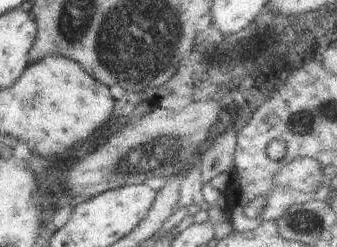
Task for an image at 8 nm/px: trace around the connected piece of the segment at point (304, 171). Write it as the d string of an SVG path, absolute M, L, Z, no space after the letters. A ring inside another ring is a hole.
M311 158L291 161L288 165L279 169L274 178L276 186L297 184L297 188L301 188L303 192L313 190L315 186L319 186L319 182L321 182L321 168Z

